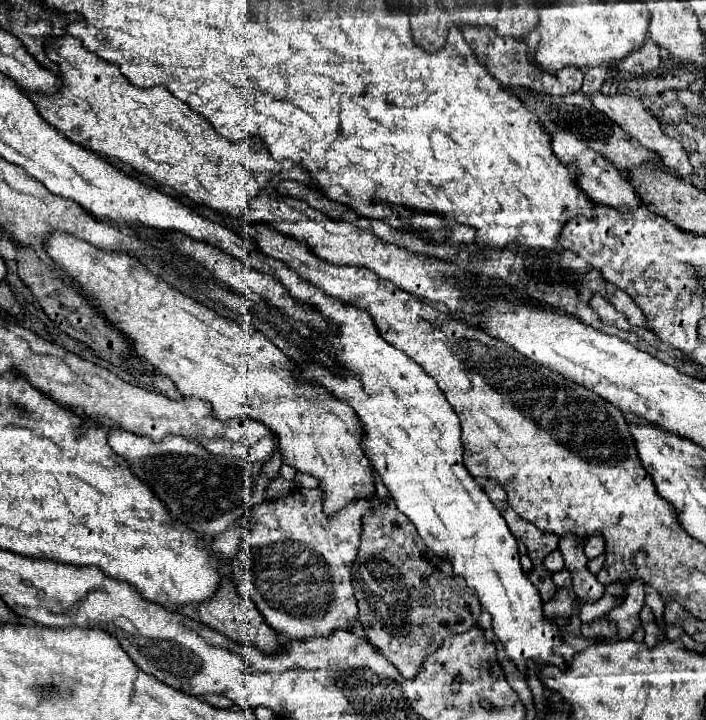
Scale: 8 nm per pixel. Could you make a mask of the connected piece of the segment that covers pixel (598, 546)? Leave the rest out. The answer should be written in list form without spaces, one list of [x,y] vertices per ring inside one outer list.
[[[590,535],[584,543],[584,553],[588,559],[594,559],[604,553],[604,539],[600,535]]]

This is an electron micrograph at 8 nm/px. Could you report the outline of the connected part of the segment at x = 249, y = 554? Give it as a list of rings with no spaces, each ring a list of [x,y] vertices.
[[[296,489],[274,501],[264,501],[252,509],[252,521],[244,521],[244,537],[238,545],[238,565],[234,565],[234,581],[238,593],[248,599],[264,617],[264,621],[282,639],[312,639],[330,635],[334,629],[350,629],[358,621],[356,597],[350,585],[350,569],[356,559],[362,531],[362,515],[370,503],[364,499],[350,501],[334,515],[322,511],[324,493],[320,489]]]

